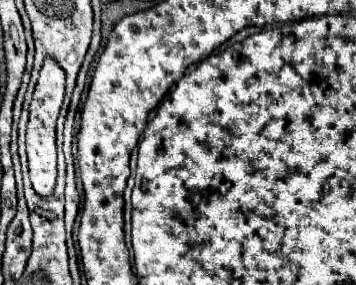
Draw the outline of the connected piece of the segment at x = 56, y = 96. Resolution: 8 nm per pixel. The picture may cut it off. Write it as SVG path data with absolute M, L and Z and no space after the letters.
M46 61L34 87L30 103L30 121L26 129L26 155L28 155L30 181L34 191L42 197L52 193L56 183L56 119L62 99L64 99L64 71L54 61Z

